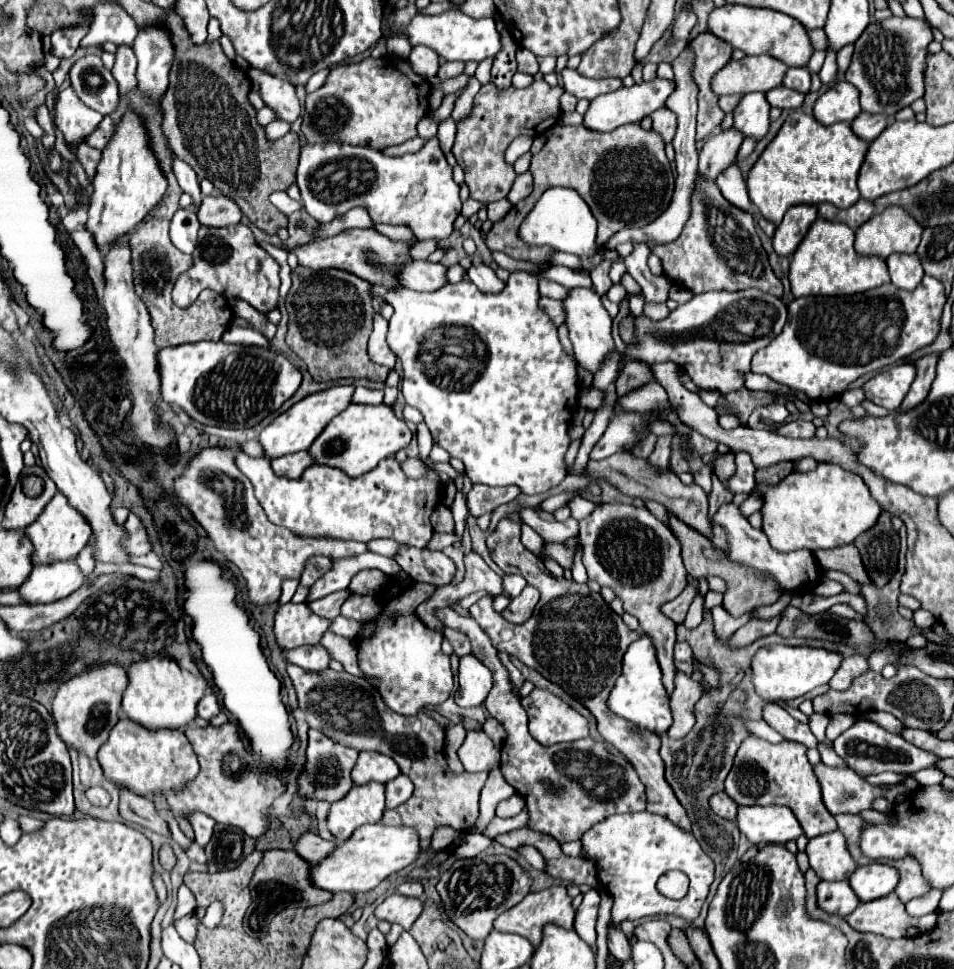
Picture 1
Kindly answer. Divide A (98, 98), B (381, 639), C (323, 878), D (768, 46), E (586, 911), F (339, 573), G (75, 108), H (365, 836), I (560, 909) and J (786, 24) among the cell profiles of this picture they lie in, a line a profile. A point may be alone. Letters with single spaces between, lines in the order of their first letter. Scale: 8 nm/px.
A
B
C H
D J
E
F
G
I

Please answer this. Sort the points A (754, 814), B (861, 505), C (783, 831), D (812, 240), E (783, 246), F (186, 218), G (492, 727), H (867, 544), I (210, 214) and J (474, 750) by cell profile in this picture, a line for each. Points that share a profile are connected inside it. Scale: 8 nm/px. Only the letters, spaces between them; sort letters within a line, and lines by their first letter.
A C
B
D
E
F
G
H
I
J

